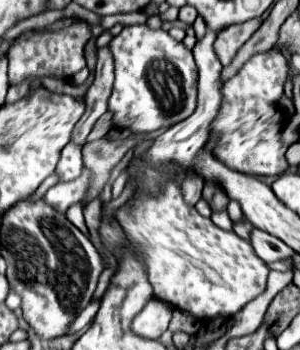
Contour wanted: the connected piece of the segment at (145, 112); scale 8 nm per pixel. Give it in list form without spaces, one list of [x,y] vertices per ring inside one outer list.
[[[147,24],[126,27],[109,41],[115,65],[115,83],[109,97],[113,127],[149,133],[187,119],[197,107],[197,67],[191,51],[167,31],[153,31]]]

